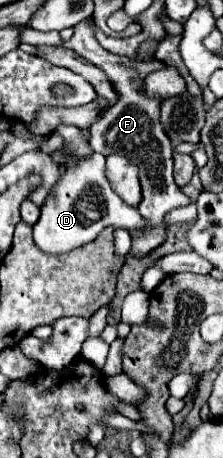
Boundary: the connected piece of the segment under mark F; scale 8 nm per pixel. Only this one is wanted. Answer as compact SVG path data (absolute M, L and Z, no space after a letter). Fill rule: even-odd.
M84 20L82 24L74 26L74 36L67 42L61 40L59 32L40 32L30 28L20 29L20 41L34 46L38 45L52 45L61 46L62 48L70 48L76 54L80 54L82 58L90 60L94 66L102 68L110 82L114 84L116 92L120 94L118 104L114 104L92 128L92 136L90 136L90 146L94 152L100 154L122 154L130 160L136 162L136 166L140 168L140 184L142 184L142 202L138 204L138 212L140 216L146 220L146 226L142 228L132 228L132 246L130 246L130 256L134 258L142 258L146 254L150 254L152 250L156 250L160 244L164 244L166 240L166 214L174 208L182 208L190 204L190 198L176 186L174 178L172 178L172 142L166 136L162 122L160 122L160 104L162 100L154 100L152 96L146 96L142 92L142 84L144 78L150 72L156 72L158 68L164 68L162 62L158 60L148 60L148 62L138 62L138 60L130 60L126 56L118 56L112 52L106 52L94 38L94 32L90 32L90 24L94 20ZM140 230L148 230L148 234L140 236Z

